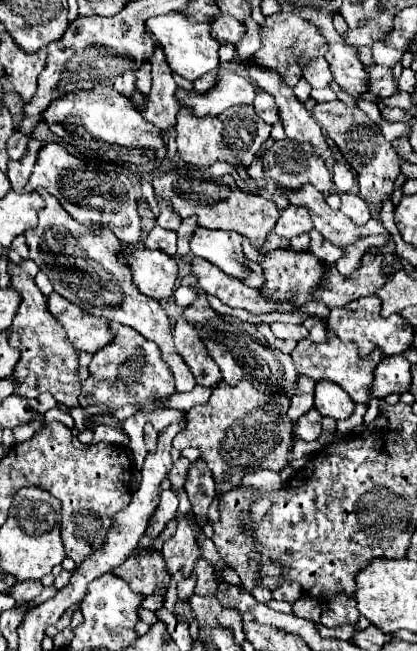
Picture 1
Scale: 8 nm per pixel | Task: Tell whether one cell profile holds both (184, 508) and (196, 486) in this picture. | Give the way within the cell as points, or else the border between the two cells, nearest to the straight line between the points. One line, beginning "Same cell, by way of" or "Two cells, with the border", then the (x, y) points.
Two cells, with the border (183, 488), (186, 491), (186, 494), (188, 494), (188, 500), (190, 500), (190, 504), (192, 504), (193, 512)

